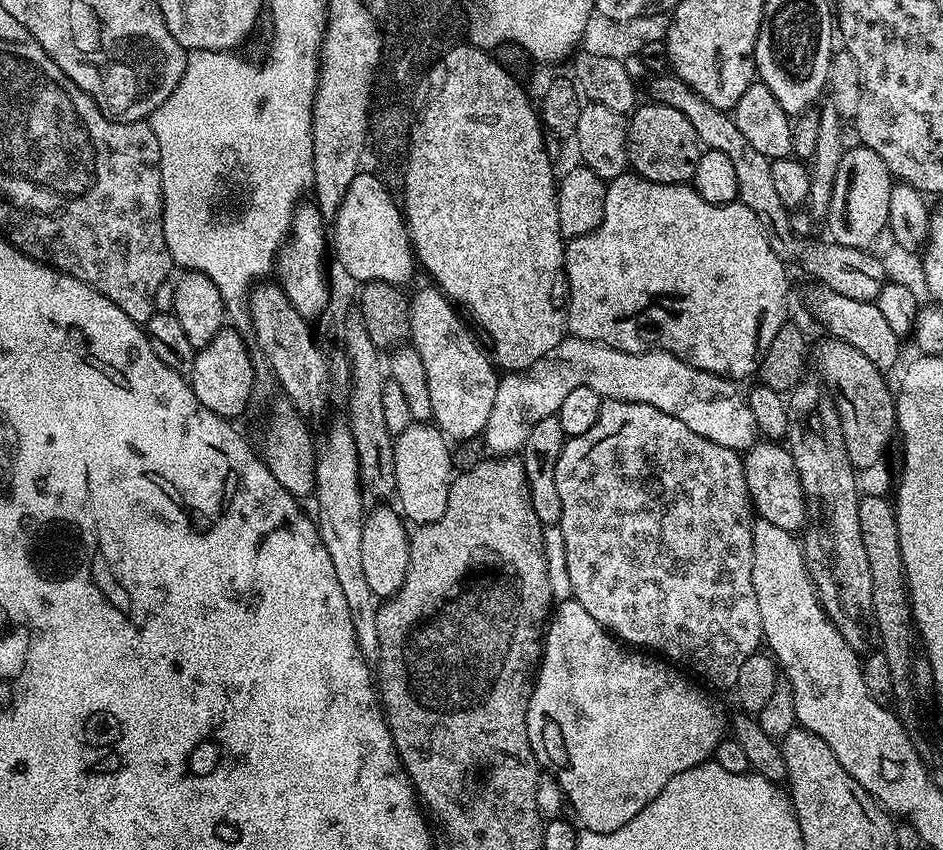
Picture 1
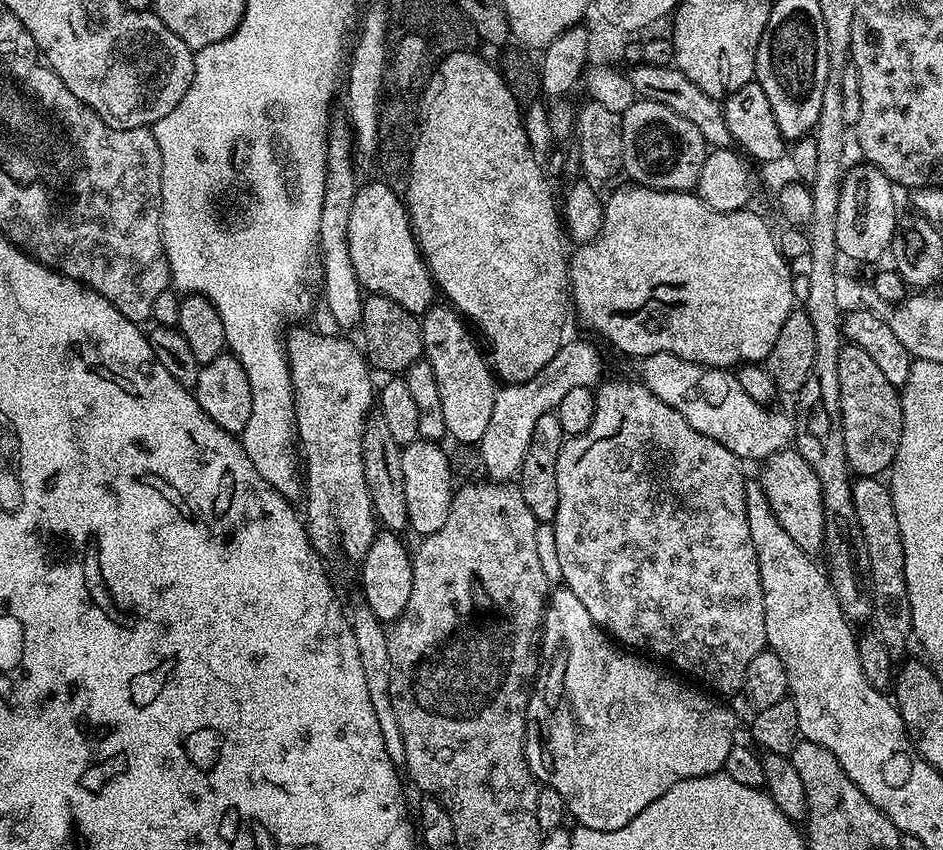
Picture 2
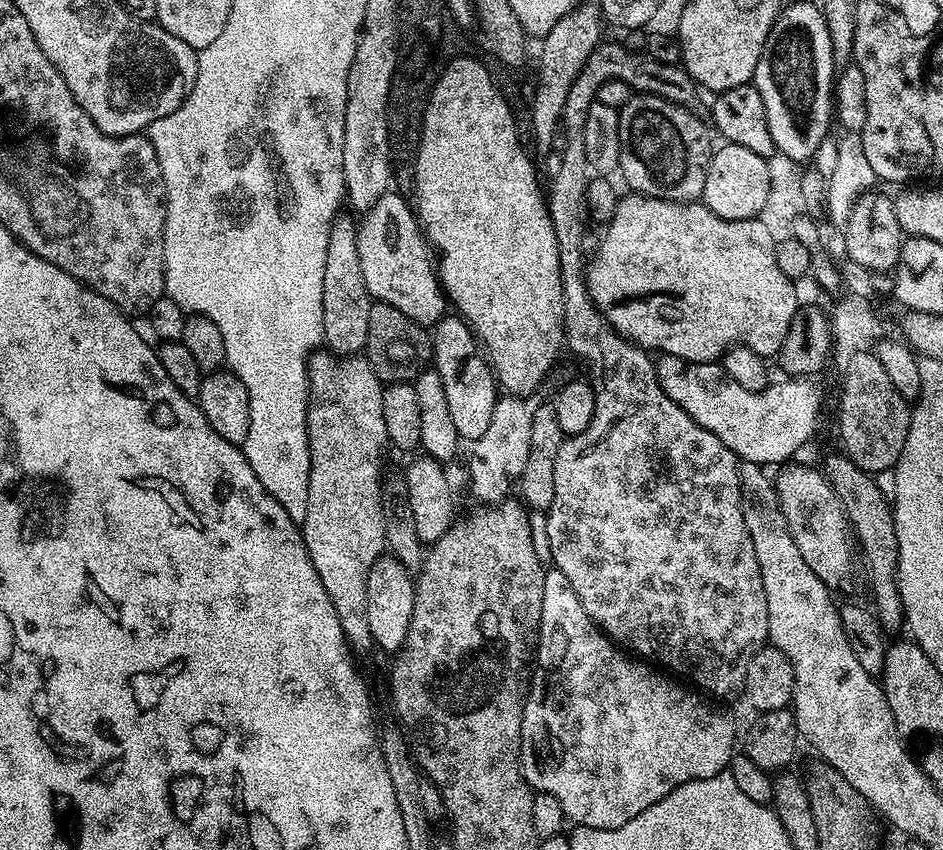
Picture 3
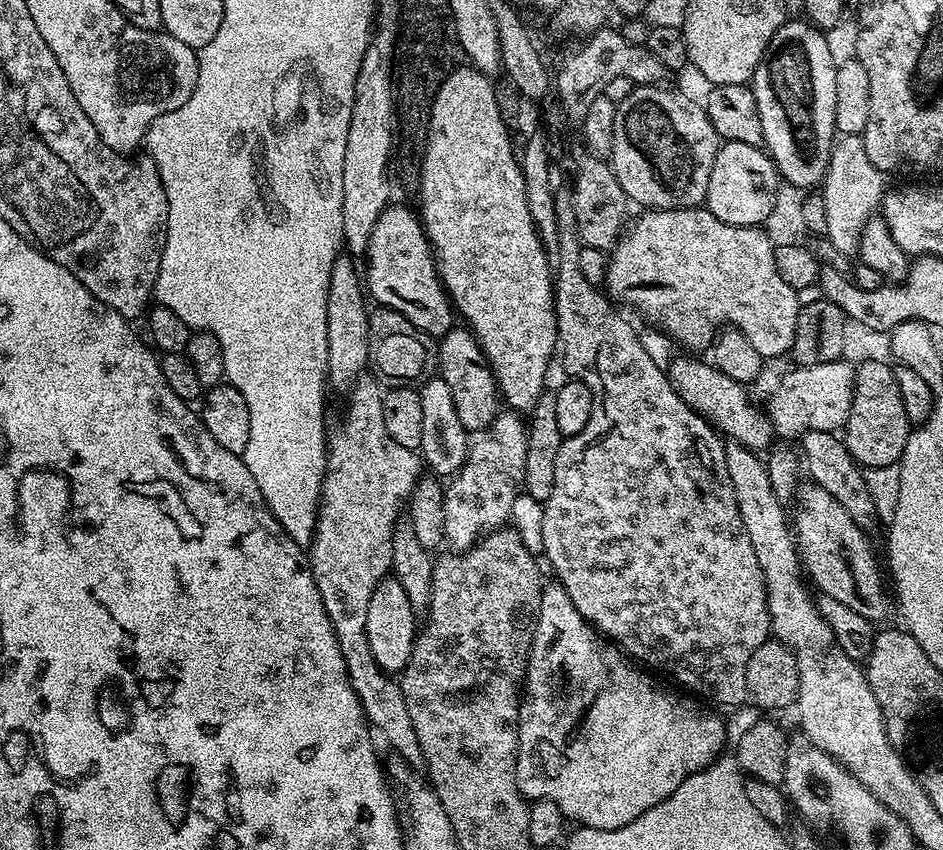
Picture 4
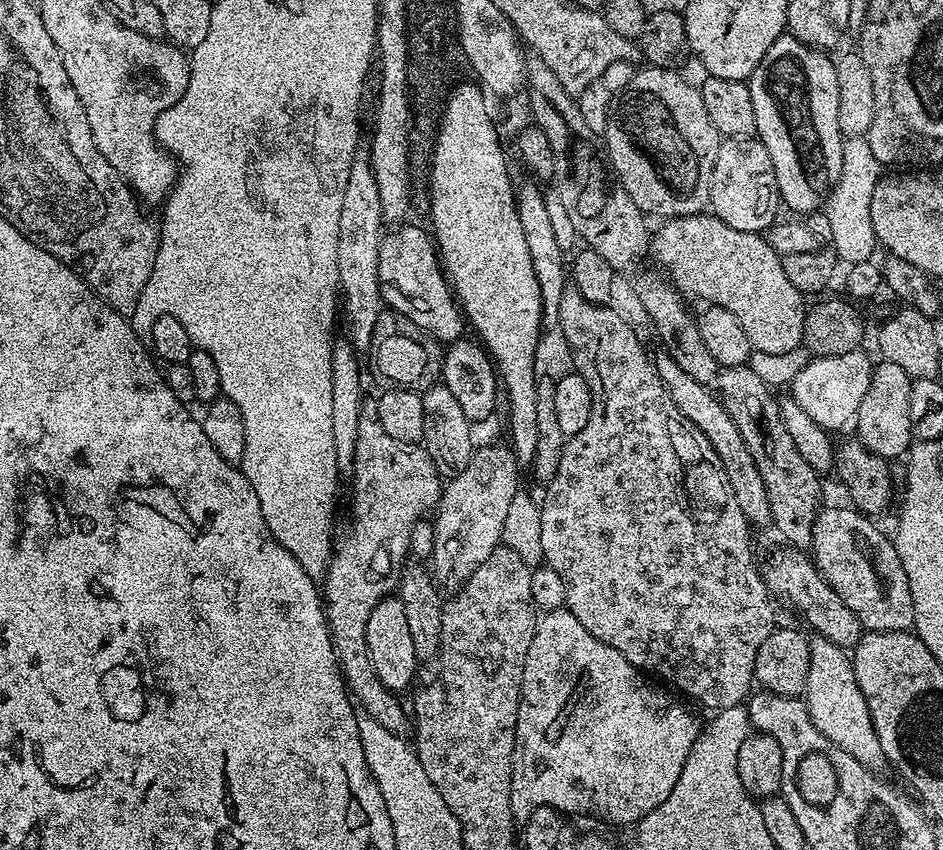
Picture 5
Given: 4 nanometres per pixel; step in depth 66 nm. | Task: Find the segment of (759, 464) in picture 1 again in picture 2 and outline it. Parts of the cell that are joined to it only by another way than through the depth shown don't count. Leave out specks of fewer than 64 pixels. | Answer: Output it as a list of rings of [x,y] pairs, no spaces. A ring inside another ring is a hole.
[[[789,446],[768,457],[761,468],[764,469],[758,473],[759,482],[782,530],[786,530],[786,534],[790,534],[790,538],[794,538],[804,552],[816,554],[816,551],[821,551],[824,548],[824,499],[822,486],[810,462],[806,462],[795,447]]]

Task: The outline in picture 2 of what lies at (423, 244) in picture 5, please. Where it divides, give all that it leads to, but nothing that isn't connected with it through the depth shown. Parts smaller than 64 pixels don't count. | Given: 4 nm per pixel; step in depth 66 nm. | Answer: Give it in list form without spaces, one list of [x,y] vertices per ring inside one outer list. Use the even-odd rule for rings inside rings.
[[[383,182],[361,183],[356,190],[354,206],[350,209],[348,241],[350,242],[350,262],[354,262],[354,274],[358,274],[358,282],[365,293],[390,298],[398,302],[398,306],[417,314],[423,314],[433,307],[434,281],[428,265],[420,255],[420,245],[412,235],[412,221],[408,218],[408,210],[401,193],[390,190],[390,186]]]

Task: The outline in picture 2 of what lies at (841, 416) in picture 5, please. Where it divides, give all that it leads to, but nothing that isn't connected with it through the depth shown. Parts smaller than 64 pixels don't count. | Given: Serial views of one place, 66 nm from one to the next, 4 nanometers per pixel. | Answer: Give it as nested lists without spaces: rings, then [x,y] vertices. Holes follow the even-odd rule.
[[[655,352],[643,357],[639,364],[638,379],[647,386],[650,394],[654,394],[654,398],[662,398],[666,406],[674,406],[674,410],[678,410],[678,414],[682,414],[682,418],[686,418],[686,422],[690,422],[690,426],[698,430],[698,434],[706,434],[706,438],[722,442],[722,446],[726,446],[726,450],[739,456],[741,461],[763,462],[793,443],[796,435],[793,417],[789,413],[787,416],[784,412],[775,412],[775,407],[754,402],[754,398],[750,398],[750,394],[742,390],[742,382],[738,382],[735,371],[726,368],[707,368],[701,364],[686,362],[686,358],[678,358],[669,352]]]

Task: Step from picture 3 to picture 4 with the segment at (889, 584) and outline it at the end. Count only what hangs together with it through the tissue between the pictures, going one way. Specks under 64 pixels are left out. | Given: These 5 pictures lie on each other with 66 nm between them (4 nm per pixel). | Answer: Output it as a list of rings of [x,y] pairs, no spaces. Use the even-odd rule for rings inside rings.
[[[808,431],[801,436],[800,443],[804,470],[807,475],[810,474],[809,479],[822,486],[834,498],[838,498],[838,502],[850,514],[850,518],[854,519],[856,525],[865,530],[871,529],[870,526],[876,518],[876,504],[863,476],[863,469],[850,455],[843,439],[833,432]]]

